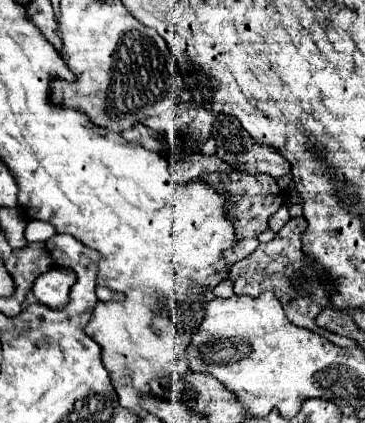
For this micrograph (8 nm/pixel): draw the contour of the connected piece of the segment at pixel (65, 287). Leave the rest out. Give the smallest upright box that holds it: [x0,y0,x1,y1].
[31,267,75,309]

